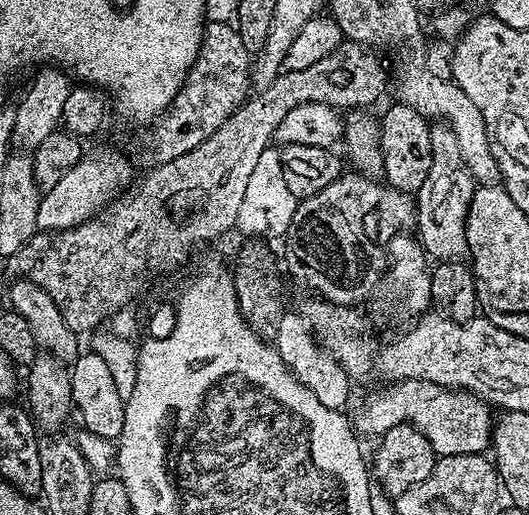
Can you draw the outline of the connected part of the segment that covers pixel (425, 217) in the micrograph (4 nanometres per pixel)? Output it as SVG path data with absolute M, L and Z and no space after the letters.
M448 123L430 124L429 134L433 148L431 171L427 171L427 180L415 194L415 236L430 258L456 261L464 258L469 248L467 215L475 182L463 159L463 151L459 151L459 139L455 139L455 131L451 131Z

